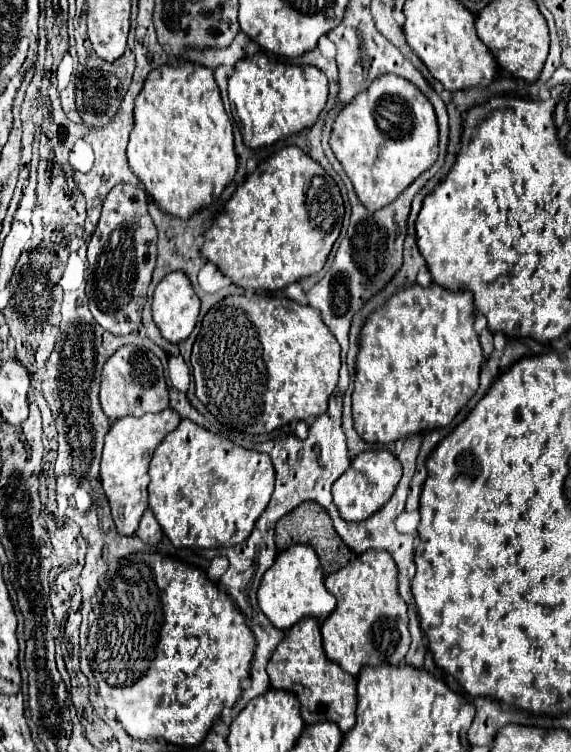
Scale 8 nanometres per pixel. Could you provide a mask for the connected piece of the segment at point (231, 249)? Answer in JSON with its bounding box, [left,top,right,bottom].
[200,146,344,290]

